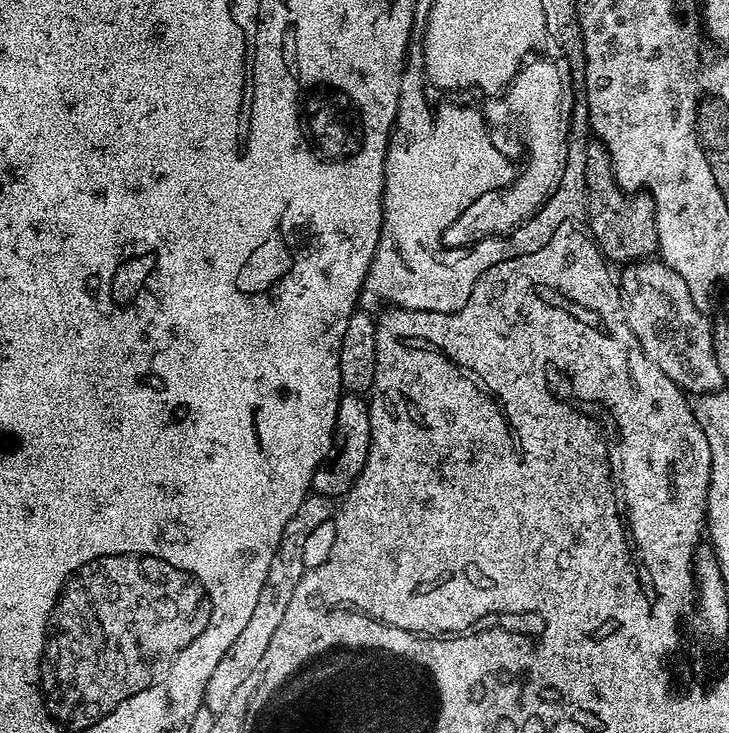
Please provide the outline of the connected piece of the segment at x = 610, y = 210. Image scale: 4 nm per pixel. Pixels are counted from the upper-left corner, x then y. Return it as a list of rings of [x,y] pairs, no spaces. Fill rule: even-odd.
[[[590,142],[585,148],[586,154],[586,170],[584,171],[584,190],[586,193],[586,223],[587,231],[590,233],[593,240],[596,241],[596,247],[600,249],[600,255],[604,257],[605,261],[611,262],[613,265],[620,264],[619,266],[627,266],[635,264],[641,260],[647,260],[657,255],[660,243],[658,242],[658,226],[656,225],[656,207],[652,201],[651,196],[647,192],[641,190],[639,192],[626,192],[621,188],[619,182],[616,181],[616,175],[612,169],[612,163],[610,162],[610,154],[604,149],[603,144],[599,142]]]

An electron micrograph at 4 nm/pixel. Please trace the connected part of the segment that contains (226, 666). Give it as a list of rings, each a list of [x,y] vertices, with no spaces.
[[[269,579],[262,586],[262,594],[258,594],[258,606],[254,606],[254,614],[250,614],[250,622],[246,622],[242,634],[234,638],[234,646],[226,650],[222,662],[210,674],[210,682],[206,682],[204,691],[204,707],[217,714],[227,713],[230,702],[236,699],[238,686],[242,686],[252,677],[254,670],[260,668],[262,654],[268,652],[270,638],[274,638],[274,630],[278,630],[278,622],[282,622],[282,614],[286,614],[286,606],[290,606],[290,598],[294,594],[294,583],[289,580]]]

